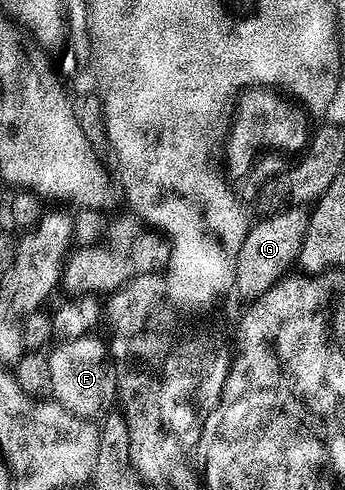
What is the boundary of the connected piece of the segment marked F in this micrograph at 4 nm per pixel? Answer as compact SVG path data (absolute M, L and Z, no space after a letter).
M91 333L74 338L63 338L54 352L49 352L51 377L49 390L54 391L53 398L66 411L80 416L82 419L97 420L98 414L109 405L118 391L118 371L110 360L110 351L102 339L97 339L97 334Z

